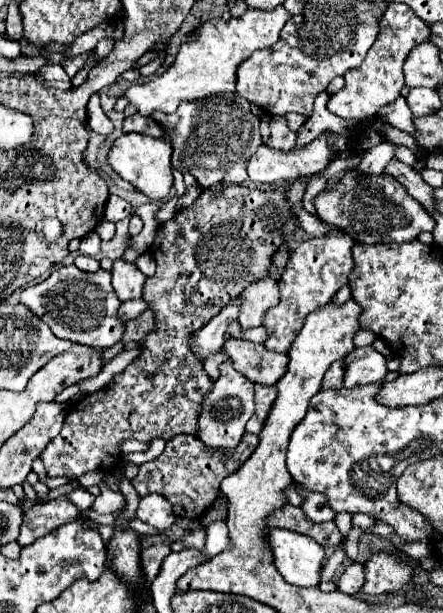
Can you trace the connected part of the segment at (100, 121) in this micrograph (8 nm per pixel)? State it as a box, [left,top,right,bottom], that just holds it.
[87,93,113,135]

